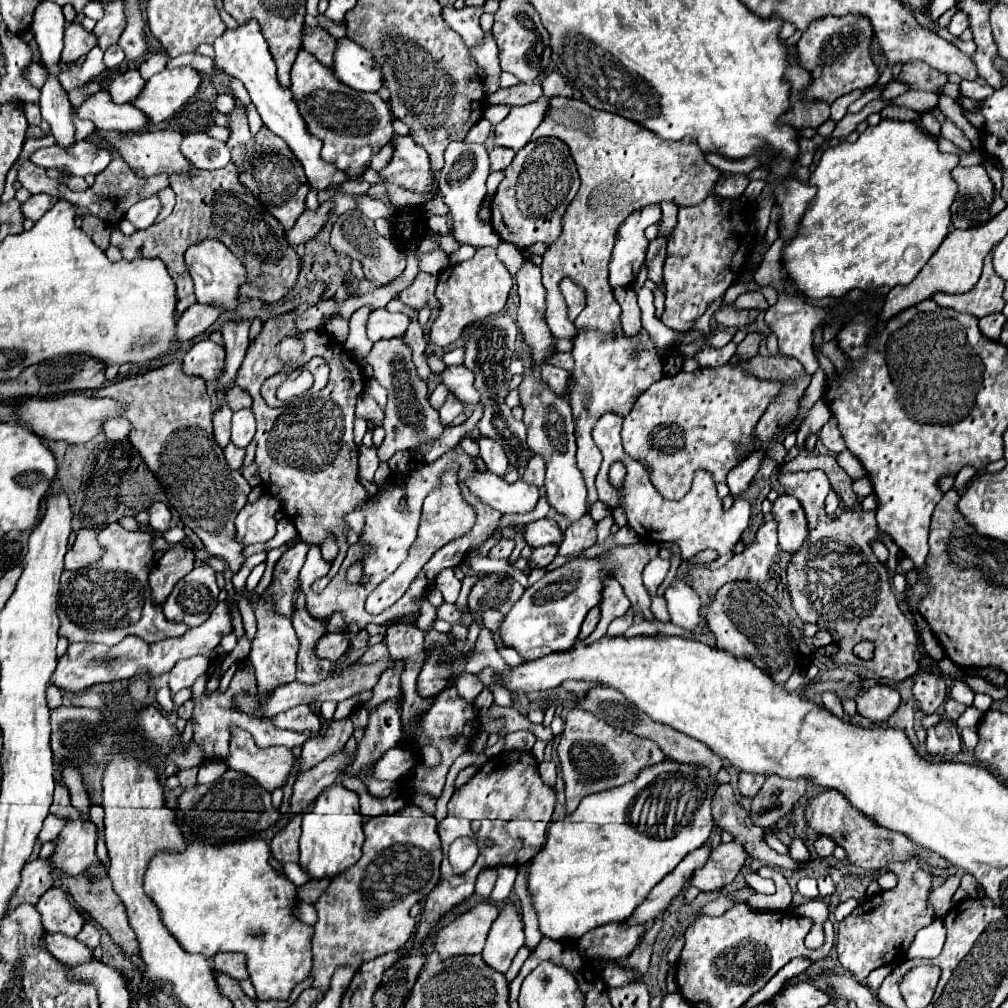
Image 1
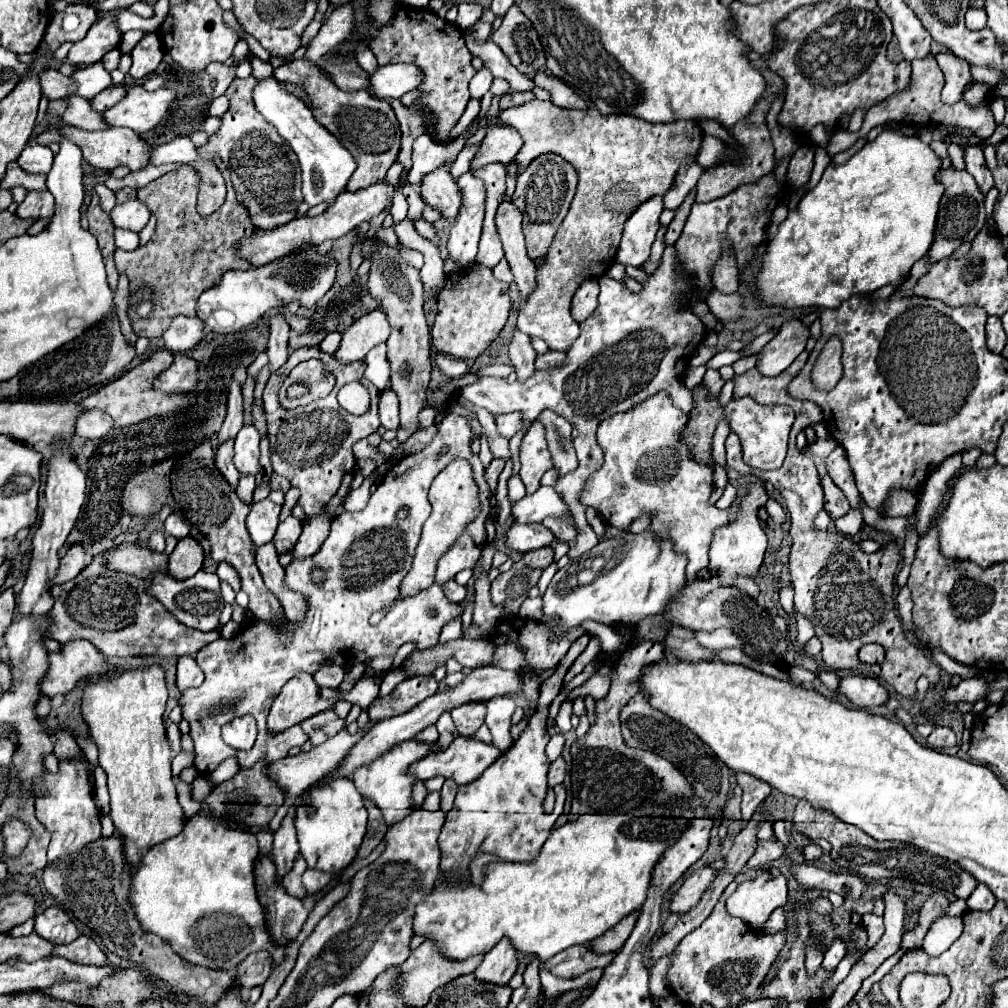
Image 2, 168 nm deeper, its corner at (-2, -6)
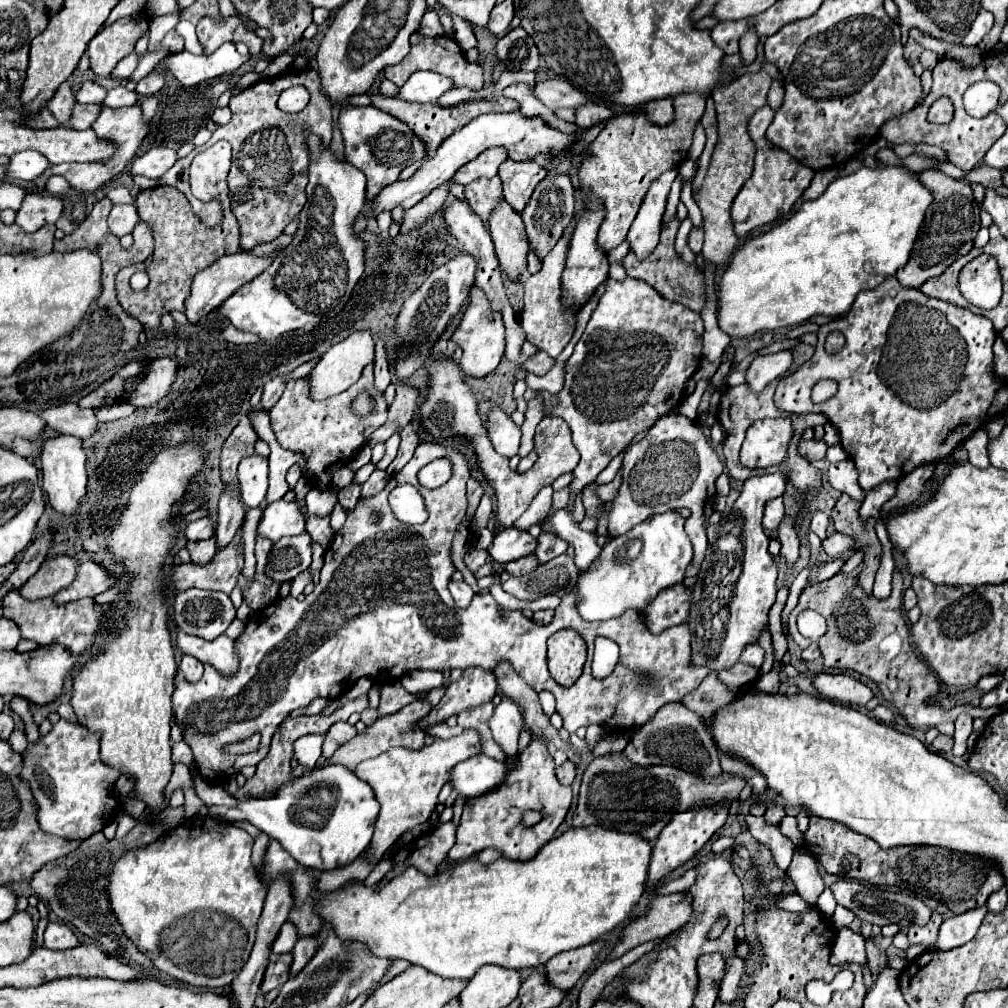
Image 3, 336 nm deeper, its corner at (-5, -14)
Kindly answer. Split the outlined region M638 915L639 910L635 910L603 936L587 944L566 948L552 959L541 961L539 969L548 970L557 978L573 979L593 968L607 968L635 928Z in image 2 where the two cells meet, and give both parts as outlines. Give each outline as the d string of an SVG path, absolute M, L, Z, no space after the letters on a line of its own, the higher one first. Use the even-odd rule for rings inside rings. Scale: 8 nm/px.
M639 910L628 914L616 924L616 927L604 932L603 936L598 936L595 940L587 942L587 948L595 954L618 953L626 943L630 933L632 933L632 929L635 928L638 915L640 915Z
M587 944L566 948L552 959L541 961L539 969L548 970L557 978L573 979L593 968L607 968L616 953L595 954Z

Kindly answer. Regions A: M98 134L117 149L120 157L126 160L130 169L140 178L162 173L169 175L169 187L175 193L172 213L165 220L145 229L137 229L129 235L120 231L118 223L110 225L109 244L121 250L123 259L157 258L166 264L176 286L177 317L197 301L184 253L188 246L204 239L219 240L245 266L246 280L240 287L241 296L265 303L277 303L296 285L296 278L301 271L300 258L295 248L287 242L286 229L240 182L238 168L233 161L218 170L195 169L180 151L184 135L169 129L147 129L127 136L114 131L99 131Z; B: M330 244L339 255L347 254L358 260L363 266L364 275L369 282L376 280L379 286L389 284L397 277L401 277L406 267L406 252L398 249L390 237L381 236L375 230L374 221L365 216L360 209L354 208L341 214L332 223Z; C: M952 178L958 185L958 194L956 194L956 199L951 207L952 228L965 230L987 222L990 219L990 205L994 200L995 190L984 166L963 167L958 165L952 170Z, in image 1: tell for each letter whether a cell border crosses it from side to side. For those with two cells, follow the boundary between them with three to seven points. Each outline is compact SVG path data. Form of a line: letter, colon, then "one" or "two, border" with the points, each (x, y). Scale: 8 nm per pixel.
A: two, border (194, 169), (186, 174), (172, 173), (169, 175)
B: one
C: one

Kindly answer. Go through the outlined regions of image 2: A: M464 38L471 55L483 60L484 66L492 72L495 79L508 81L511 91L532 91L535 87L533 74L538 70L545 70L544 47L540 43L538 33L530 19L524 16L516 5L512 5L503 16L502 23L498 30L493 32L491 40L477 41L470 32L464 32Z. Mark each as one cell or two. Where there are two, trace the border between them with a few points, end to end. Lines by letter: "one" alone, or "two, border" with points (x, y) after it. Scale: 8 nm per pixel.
A: two, border (490, 40), (497, 45), (513, 65), (532, 77)

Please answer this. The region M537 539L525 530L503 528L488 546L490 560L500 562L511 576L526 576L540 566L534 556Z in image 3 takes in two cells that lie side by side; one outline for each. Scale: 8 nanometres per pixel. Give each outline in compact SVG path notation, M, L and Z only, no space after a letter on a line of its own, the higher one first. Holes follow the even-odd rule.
M508 527L503 528L501 532L494 536L487 552L490 560L495 560L495 562L505 565L512 560L519 560L534 554L537 543L537 539L531 536L529 532Z
M534 554L520 558L519 560L512 560L504 565L504 570L511 576L526 576L534 572L540 566L537 557Z

